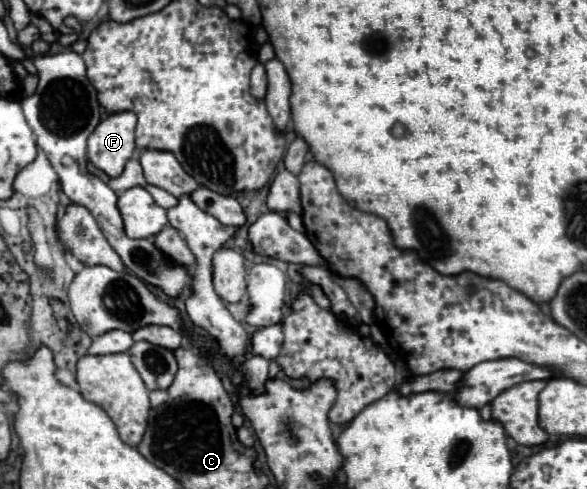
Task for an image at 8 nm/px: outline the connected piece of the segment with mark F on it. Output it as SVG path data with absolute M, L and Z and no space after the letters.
M128 110L112 114L106 120L102 120L88 138L88 160L96 168L106 172L110 178L120 176L122 170L124 170L124 164L130 160L130 156L136 150L136 146L134 146L134 128L136 128L136 114L128 112Z

